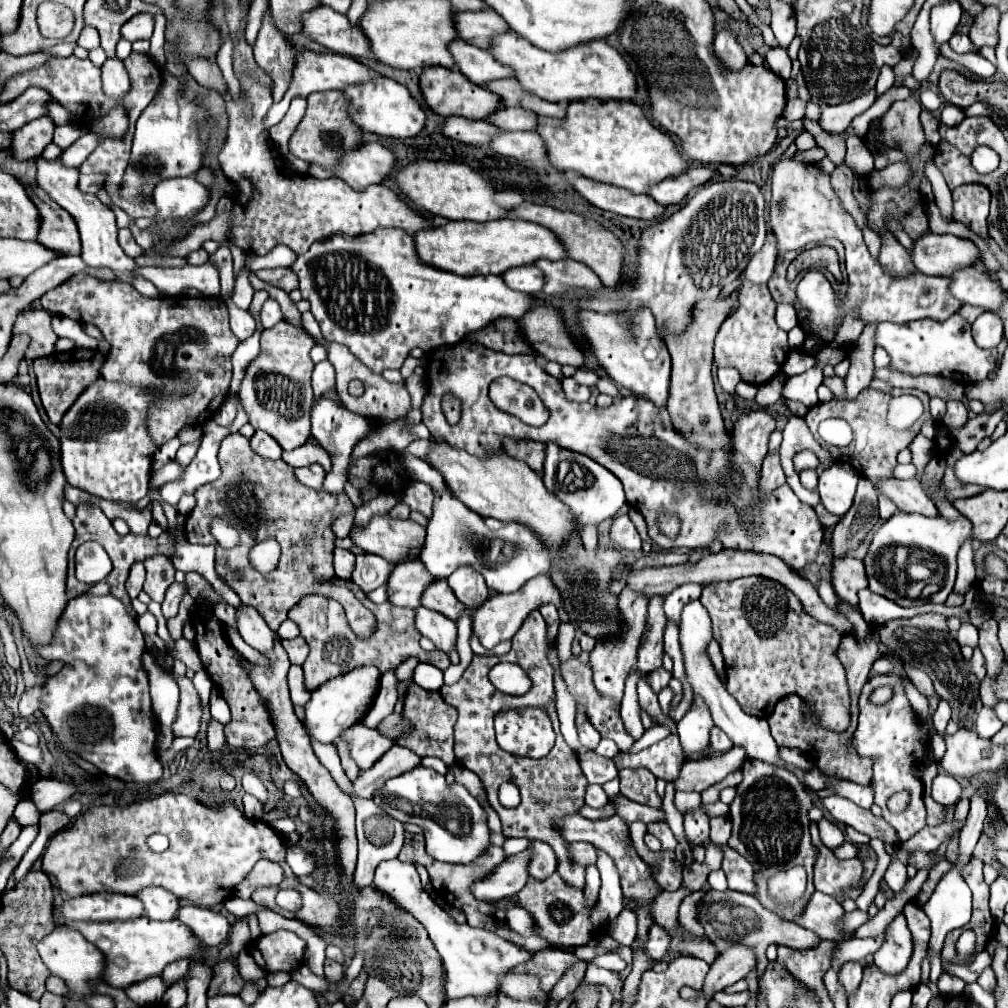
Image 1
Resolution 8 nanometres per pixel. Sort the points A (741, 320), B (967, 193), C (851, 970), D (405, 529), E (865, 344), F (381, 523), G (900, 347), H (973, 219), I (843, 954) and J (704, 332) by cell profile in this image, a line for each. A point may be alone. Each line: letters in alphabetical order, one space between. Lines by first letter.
A
B H
C
D F
E
G
I
J

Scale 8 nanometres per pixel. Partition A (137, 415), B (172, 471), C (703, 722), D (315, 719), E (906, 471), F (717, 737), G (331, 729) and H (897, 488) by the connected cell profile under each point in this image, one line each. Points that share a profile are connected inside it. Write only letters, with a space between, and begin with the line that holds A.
A
B
C
D G
E
F
H

